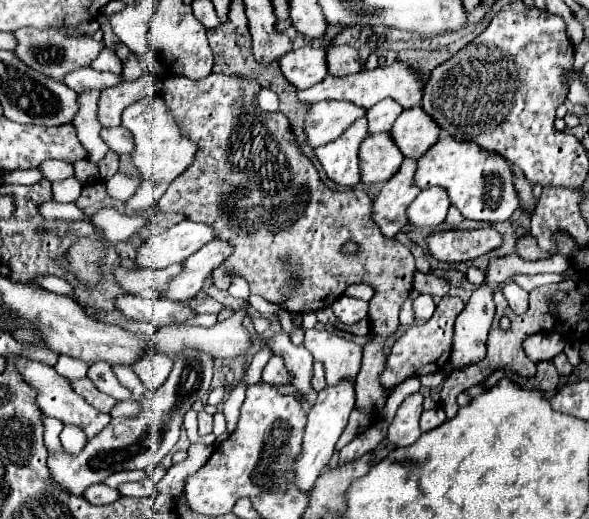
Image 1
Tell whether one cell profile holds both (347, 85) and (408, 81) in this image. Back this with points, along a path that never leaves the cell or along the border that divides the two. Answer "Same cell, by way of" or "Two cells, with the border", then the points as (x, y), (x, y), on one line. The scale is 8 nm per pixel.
Same cell, by way of (359, 79)

